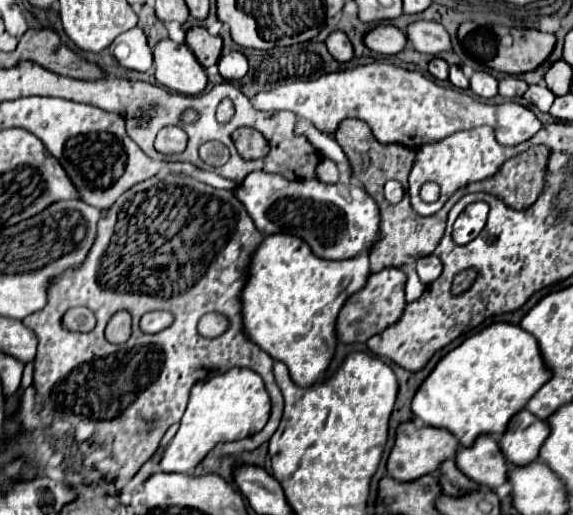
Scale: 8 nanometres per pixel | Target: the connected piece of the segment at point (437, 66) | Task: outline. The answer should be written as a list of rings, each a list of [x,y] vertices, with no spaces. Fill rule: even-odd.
[[[434,58],[428,64],[428,72],[436,78],[436,80],[446,80],[448,78],[448,64],[442,58]]]

